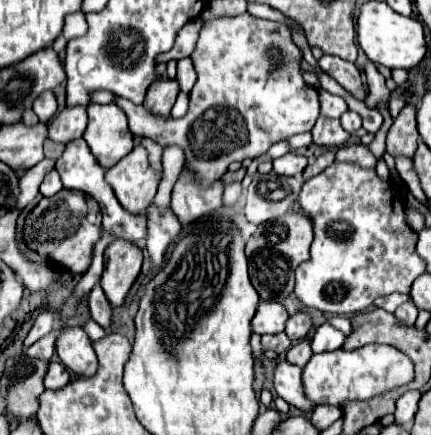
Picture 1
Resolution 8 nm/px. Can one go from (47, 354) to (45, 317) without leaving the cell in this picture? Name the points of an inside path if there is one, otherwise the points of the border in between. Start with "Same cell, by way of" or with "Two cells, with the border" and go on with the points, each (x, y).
Two cells, with the border (25, 350), (29, 349), (33, 344), (35, 344), (35, 342), (38, 342), (41, 338), (48, 336), (54, 330), (54, 327), (58, 325)

